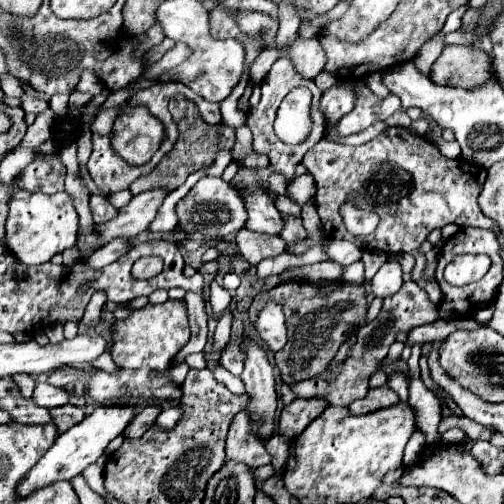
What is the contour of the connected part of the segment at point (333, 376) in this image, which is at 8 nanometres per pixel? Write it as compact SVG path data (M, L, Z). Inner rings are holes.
M406 281L398 293L384 299L380 315L374 321L370 321L368 325L358 329L358 335L356 335L358 341L350 347L344 363L340 363L338 367L328 367L314 379L292 383L290 389L296 393L296 397L304 397L304 399L320 397L320 399L326 399L330 405L346 407L348 403L352 403L368 393L368 381L380 367L380 361L388 355L388 349L396 341L398 331L414 329L418 325L426 325L436 319L438 319L438 307L430 301L428 293L422 291L422 287L418 287L414 281Z

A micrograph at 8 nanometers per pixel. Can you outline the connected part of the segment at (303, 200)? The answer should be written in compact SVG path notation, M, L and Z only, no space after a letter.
M304 173L304 175L298 175L296 179L292 179L294 183L288 185L288 195L300 205L304 207L314 195L316 195L316 183L312 179L310 173Z

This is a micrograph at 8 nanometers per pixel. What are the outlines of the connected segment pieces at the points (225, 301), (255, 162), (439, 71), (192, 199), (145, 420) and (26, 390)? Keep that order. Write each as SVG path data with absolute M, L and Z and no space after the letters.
M215 280L212 281L210 285L211 294L210 294L210 304L215 313L222 313L232 302L232 296L220 286Z
M250 151L248 155L244 155L244 159L242 159L242 165L246 165L246 167L266 167L268 165L268 157L266 155L260 155L260 153L256 153L256 151Z
M446 45L430 75L436 83L472 89L492 79L492 63L490 57L476 47Z
M202 177L190 189L190 193L182 201L178 201L176 215L178 215L178 227L188 237L194 237L198 233L198 227L200 227L202 237L216 237L216 235L226 237L230 233L240 231L246 223L244 203L242 203L238 191L234 187L230 187L226 181L222 181L220 177Z
M158 403L146 405L146 407L132 419L132 423L126 427L124 437L142 437L142 435L154 425L154 421L156 421L156 417L158 417L160 411L162 411L162 405L158 405Z
M18 374L15 375L13 379L19 387L21 395L25 399L29 399L33 395L35 388L35 381L32 377L27 374Z

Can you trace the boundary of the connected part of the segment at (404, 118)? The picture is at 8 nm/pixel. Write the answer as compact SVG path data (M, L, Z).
M406 110L397 111L390 118L386 120L386 124L389 127L404 127L409 128L411 125L411 119L407 114L405 114Z

